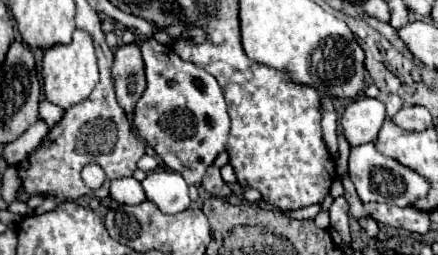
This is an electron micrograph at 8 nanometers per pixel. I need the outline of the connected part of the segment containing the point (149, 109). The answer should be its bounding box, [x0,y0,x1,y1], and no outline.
[134,38,230,184]

